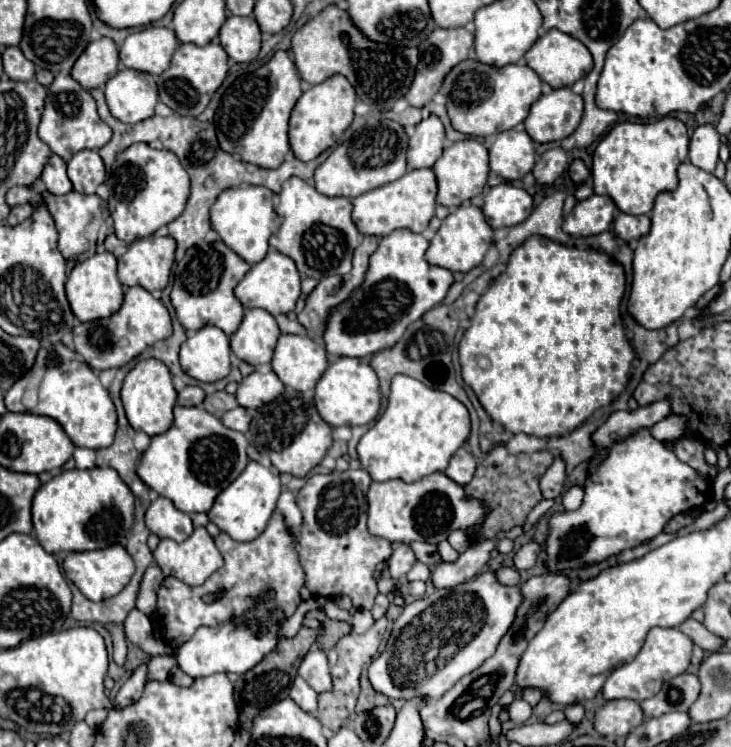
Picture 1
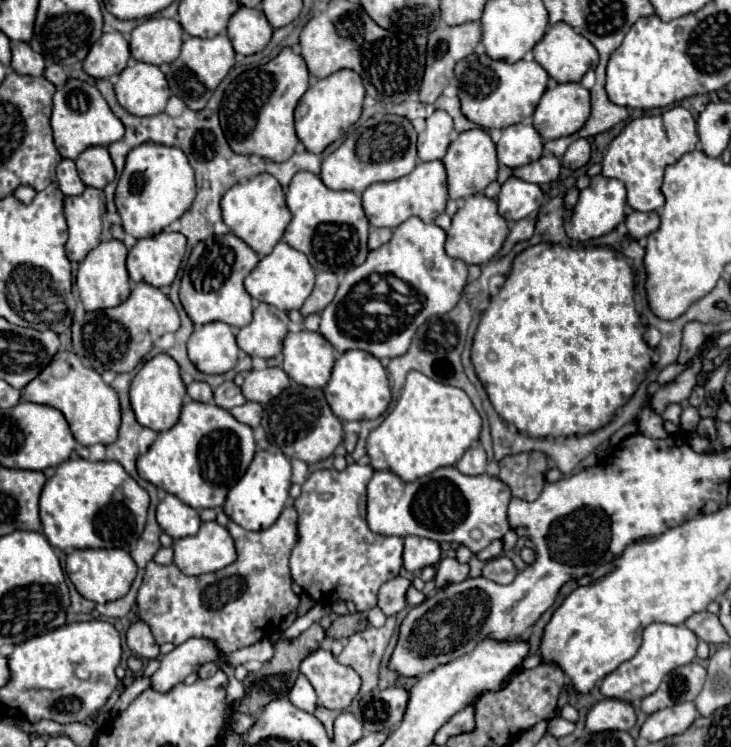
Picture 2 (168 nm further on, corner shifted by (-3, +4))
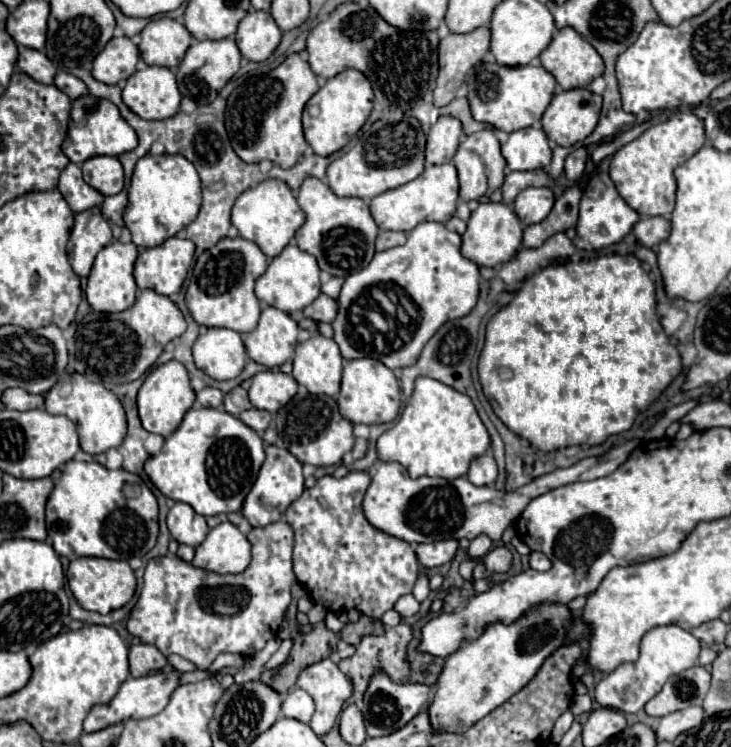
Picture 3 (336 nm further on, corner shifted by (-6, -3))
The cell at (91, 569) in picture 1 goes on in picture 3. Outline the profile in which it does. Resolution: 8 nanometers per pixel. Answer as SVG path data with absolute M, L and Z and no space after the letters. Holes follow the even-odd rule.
M78 557L70 561L66 571L68 587L74 593L76 601L96 613L110 613L114 609L124 607L136 591L136 577L132 567L126 561L112 561L112 559L100 559L100 557Z

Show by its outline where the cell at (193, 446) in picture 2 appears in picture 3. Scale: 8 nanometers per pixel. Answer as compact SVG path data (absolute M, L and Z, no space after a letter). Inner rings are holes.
M192 407L180 427L164 441L162 451L146 461L144 471L162 495L188 503L196 513L208 517L240 509L262 461L264 443L256 431L226 411Z

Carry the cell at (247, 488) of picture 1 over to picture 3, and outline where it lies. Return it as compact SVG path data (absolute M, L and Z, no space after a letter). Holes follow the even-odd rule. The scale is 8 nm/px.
M268 445L266 447L266 459L260 467L258 479L254 481L250 493L246 495L240 513L244 515L244 519L252 525L252 527L266 527L270 523L276 523L278 519L282 519L284 511L288 509L288 505L292 501L296 501L304 491L304 477L302 477L302 465L300 461L290 455L290 451Z

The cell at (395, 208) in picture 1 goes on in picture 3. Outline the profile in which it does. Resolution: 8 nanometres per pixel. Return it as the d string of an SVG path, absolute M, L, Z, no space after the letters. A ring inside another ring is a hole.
M446 163L442 167L428 165L422 171L422 175L416 177L414 181L376 195L370 201L370 211L382 231L406 231L408 233L422 221L446 223L456 211L456 201L458 201L456 167L452 163Z

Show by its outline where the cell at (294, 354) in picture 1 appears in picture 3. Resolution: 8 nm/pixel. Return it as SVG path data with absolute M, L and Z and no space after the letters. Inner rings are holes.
M312 335L308 341L298 343L294 353L294 369L292 377L296 383L304 385L314 395L338 395L340 377L342 377L342 357L334 339L326 339L322 335Z

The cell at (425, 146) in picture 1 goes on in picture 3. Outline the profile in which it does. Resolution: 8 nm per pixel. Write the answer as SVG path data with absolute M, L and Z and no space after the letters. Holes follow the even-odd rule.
M438 117L426 139L426 163L450 163L462 135L462 125L456 117Z

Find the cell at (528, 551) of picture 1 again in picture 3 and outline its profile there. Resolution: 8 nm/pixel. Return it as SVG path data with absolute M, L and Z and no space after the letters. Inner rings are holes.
M532 553L530 555L530 567L534 571L548 571L552 567L552 563L548 561L548 557L544 553Z

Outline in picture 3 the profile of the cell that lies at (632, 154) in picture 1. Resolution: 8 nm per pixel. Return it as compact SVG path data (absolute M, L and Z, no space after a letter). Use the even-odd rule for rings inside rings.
M680 113L666 123L652 125L638 139L624 145L610 161L610 179L618 187L618 193L638 215L668 215L674 209L676 179L674 169L690 159L706 143L704 123L692 113Z

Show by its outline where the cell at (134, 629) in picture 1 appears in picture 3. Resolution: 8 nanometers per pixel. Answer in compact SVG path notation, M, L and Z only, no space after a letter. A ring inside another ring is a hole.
M148 643L132 645L128 659L130 659L130 673L134 677L142 677L156 667L166 667L166 657L154 645Z

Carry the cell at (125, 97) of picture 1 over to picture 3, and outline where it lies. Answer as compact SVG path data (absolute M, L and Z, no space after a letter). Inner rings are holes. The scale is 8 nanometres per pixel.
M146 67L126 81L122 99L138 117L152 121L176 115L182 97L170 69Z

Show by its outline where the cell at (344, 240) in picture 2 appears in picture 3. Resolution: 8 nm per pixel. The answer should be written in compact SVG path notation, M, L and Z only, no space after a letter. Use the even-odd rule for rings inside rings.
M306 177L298 191L298 205L306 213L304 225L296 231L296 245L300 251L316 257L318 267L332 277L348 277L362 271L374 257L374 239L378 235L378 225L374 223L368 205L358 197L338 197L332 189L316 179Z

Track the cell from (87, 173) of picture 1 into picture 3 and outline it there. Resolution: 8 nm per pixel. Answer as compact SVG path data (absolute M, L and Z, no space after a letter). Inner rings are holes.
M90 157L82 165L84 179L98 193L116 195L124 187L124 171L116 157Z

